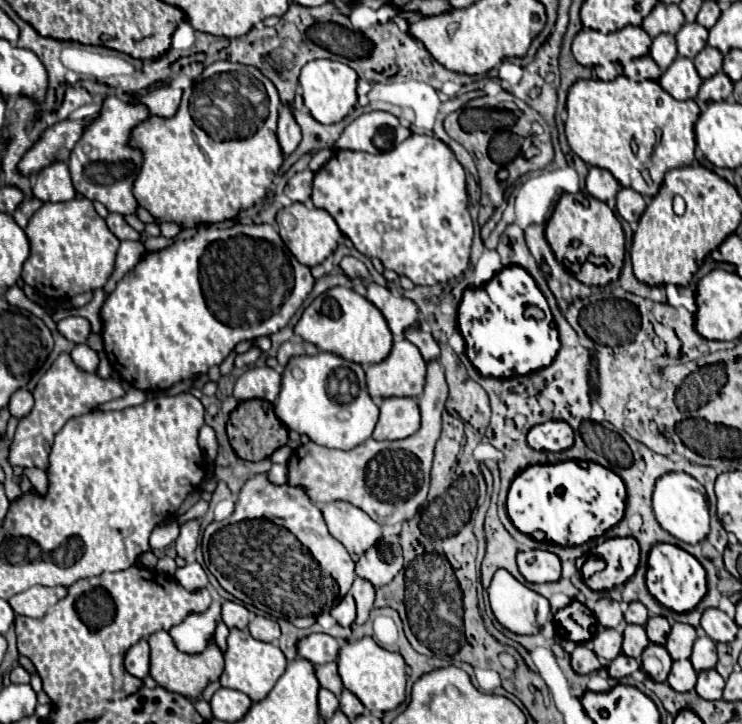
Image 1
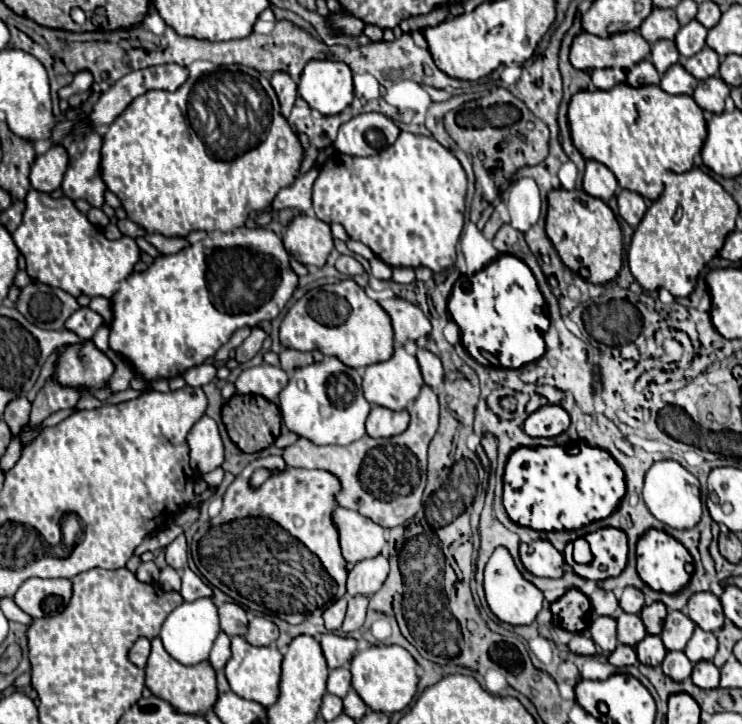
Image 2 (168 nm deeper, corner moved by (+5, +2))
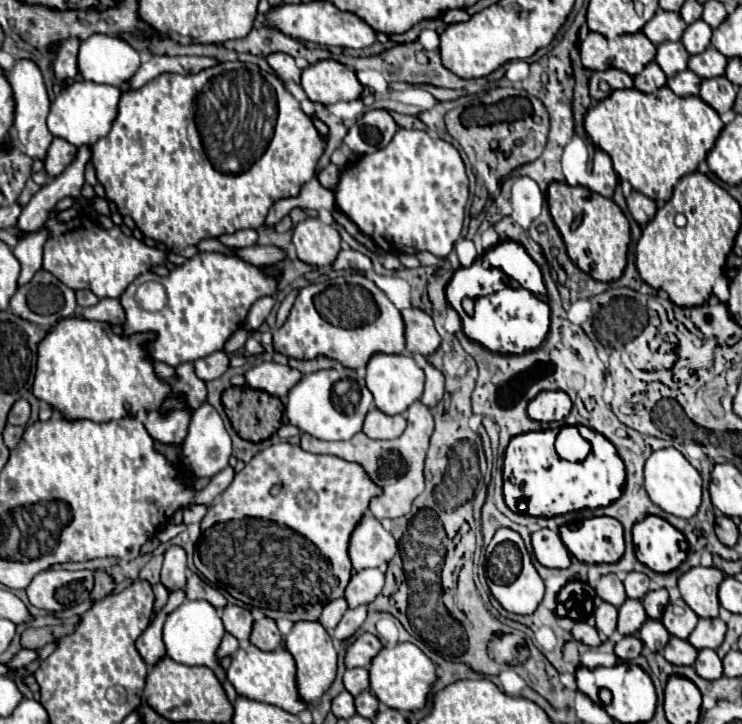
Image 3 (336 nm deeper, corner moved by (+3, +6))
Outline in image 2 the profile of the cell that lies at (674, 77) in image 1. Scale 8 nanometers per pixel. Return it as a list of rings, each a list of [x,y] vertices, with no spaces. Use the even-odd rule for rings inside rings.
[[[674,64],[674,66],[670,66],[668,72],[662,76],[660,88],[662,88],[664,92],[668,92],[668,94],[688,94],[688,96],[690,96],[690,94],[694,92],[696,84],[698,84],[698,80],[696,80],[692,74],[688,74],[688,72],[684,70],[684,66]]]

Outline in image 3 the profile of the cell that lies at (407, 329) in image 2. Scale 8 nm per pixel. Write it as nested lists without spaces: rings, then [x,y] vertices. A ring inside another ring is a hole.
[[[406,308],[402,310],[402,318],[406,326],[406,350],[410,354],[428,356],[440,346],[440,336],[430,314],[420,308]]]

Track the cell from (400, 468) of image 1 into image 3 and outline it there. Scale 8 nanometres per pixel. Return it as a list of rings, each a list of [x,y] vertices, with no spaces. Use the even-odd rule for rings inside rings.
[[[420,400],[414,402],[404,416],[408,418],[408,426],[402,436],[394,440],[372,440],[364,432],[358,432],[350,440],[344,442],[328,442],[328,440],[318,440],[310,434],[300,434],[300,448],[312,454],[332,454],[348,462],[356,462],[364,468],[368,478],[382,488],[382,494],[370,500],[368,510],[378,518],[400,518],[406,516],[412,508],[414,498],[418,498],[424,492],[424,458],[428,452],[428,440],[434,430],[434,418],[432,412],[426,404]]]

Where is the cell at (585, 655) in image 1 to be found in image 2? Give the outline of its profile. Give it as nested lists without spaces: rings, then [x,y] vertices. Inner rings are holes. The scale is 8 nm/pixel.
[[[584,632],[574,634],[572,640],[570,640],[570,644],[568,644],[568,648],[570,648],[572,652],[576,652],[576,654],[584,654],[584,656],[596,654],[596,646],[594,646],[592,638],[590,638],[588,634],[584,634]]]

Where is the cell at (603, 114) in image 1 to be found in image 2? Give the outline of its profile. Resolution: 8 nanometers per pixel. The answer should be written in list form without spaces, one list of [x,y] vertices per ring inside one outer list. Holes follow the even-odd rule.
[[[618,84],[610,90],[578,92],[568,108],[574,146],[584,158],[608,166],[618,184],[648,200],[662,194],[664,172],[688,172],[706,138],[706,118],[692,96],[670,96],[660,86],[632,88]]]

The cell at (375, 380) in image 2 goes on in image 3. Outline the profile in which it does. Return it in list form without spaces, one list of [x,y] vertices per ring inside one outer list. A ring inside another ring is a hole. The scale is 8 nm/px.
[[[376,354],[368,362],[368,372],[366,372],[366,386],[374,396],[376,406],[384,414],[402,414],[408,410],[410,404],[420,400],[422,388],[424,388],[424,370],[416,364],[412,356],[404,354]]]

